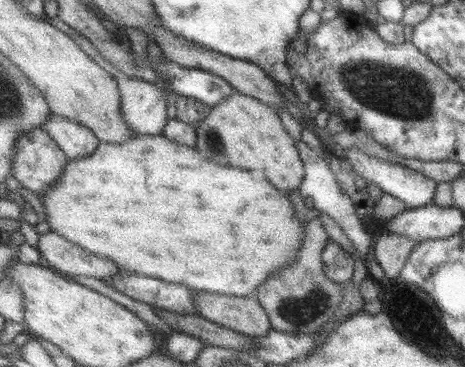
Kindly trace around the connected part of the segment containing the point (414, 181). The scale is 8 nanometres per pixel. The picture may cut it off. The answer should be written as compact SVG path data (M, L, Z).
M350 148L345 151L344 159L355 173L363 177L369 184L378 185L381 191L397 197L400 201L404 201L409 208L417 208L433 203L437 183L413 169L408 169L400 163L391 161L391 159L386 160L370 156L358 148Z

